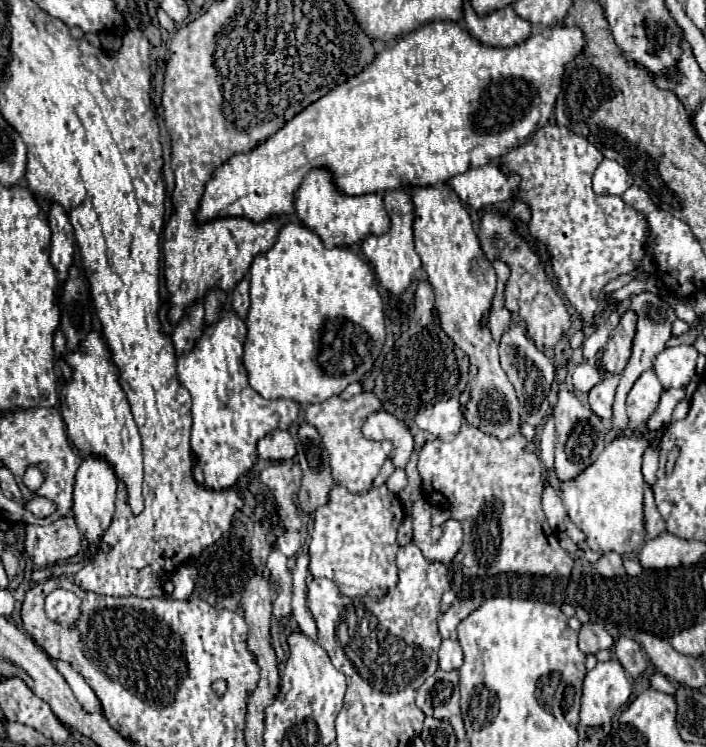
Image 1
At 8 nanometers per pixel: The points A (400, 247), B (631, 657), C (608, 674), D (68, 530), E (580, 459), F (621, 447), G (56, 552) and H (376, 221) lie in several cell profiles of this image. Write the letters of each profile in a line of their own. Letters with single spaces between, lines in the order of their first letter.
A
B
C
D G
E
F
H

